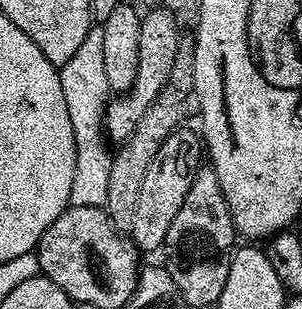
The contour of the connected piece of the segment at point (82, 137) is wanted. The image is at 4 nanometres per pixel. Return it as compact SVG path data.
M94 24L72 59L60 66L59 78L73 126L74 145L77 151L77 167L74 168L70 206L105 206L108 195L109 167L112 154L105 145L103 117L111 98L103 57L105 33L102 24Z

